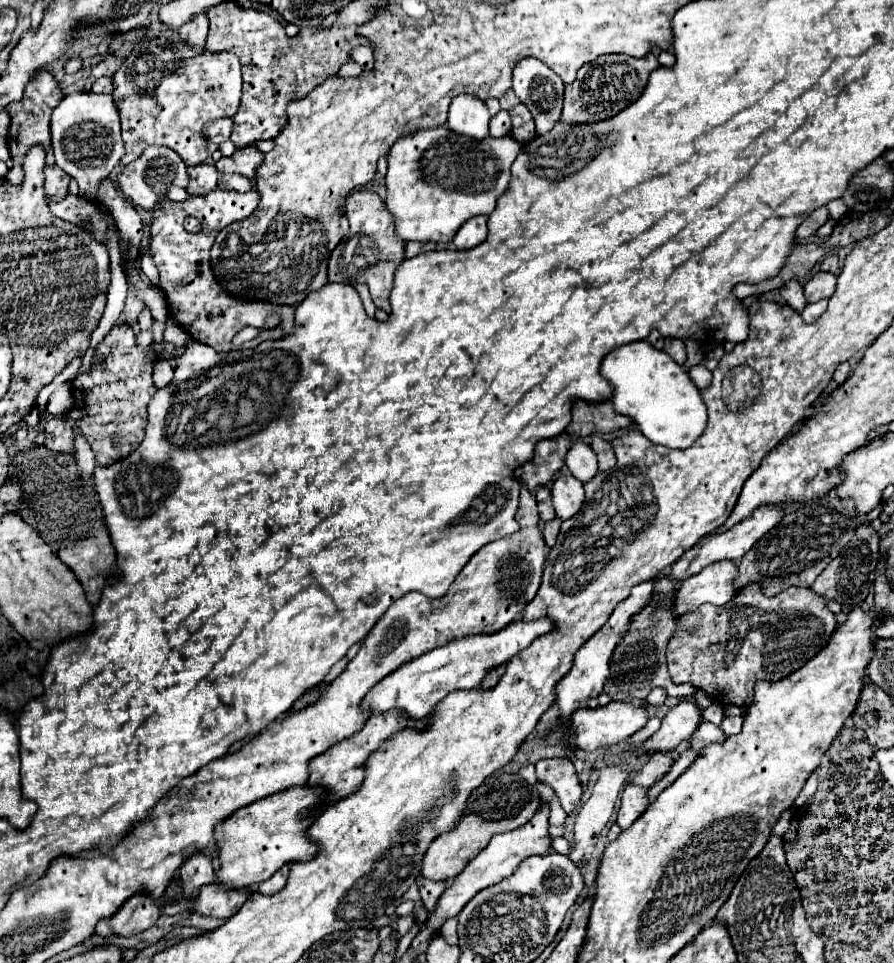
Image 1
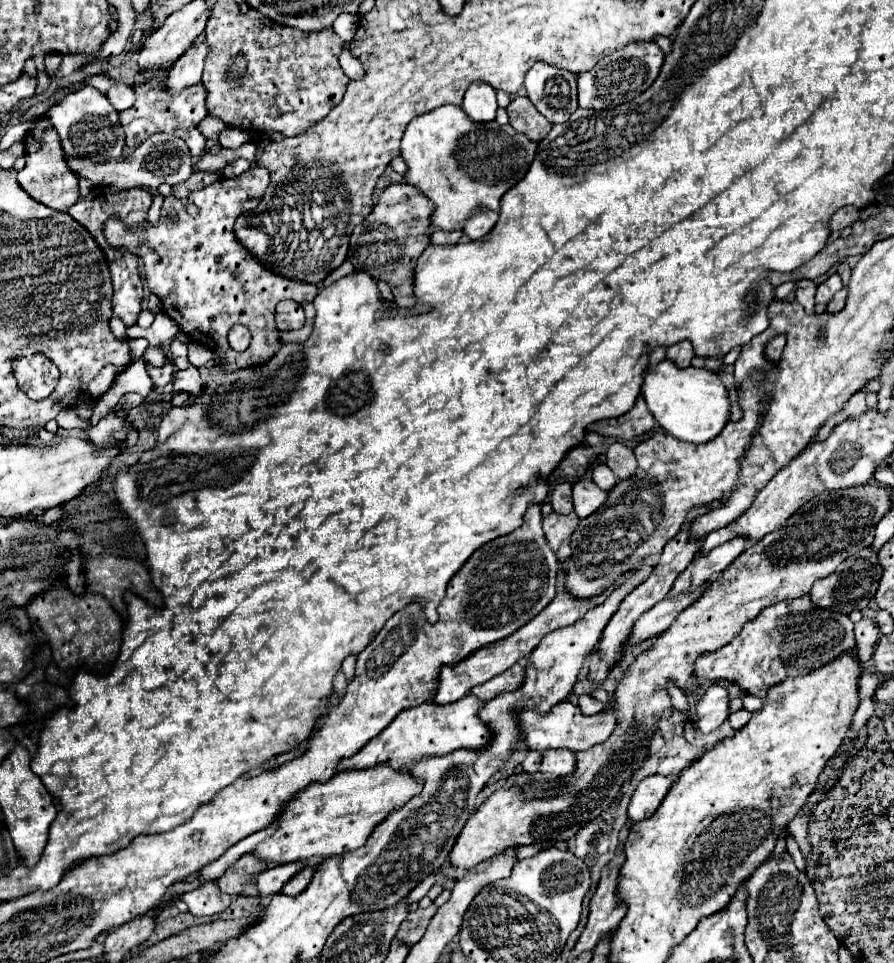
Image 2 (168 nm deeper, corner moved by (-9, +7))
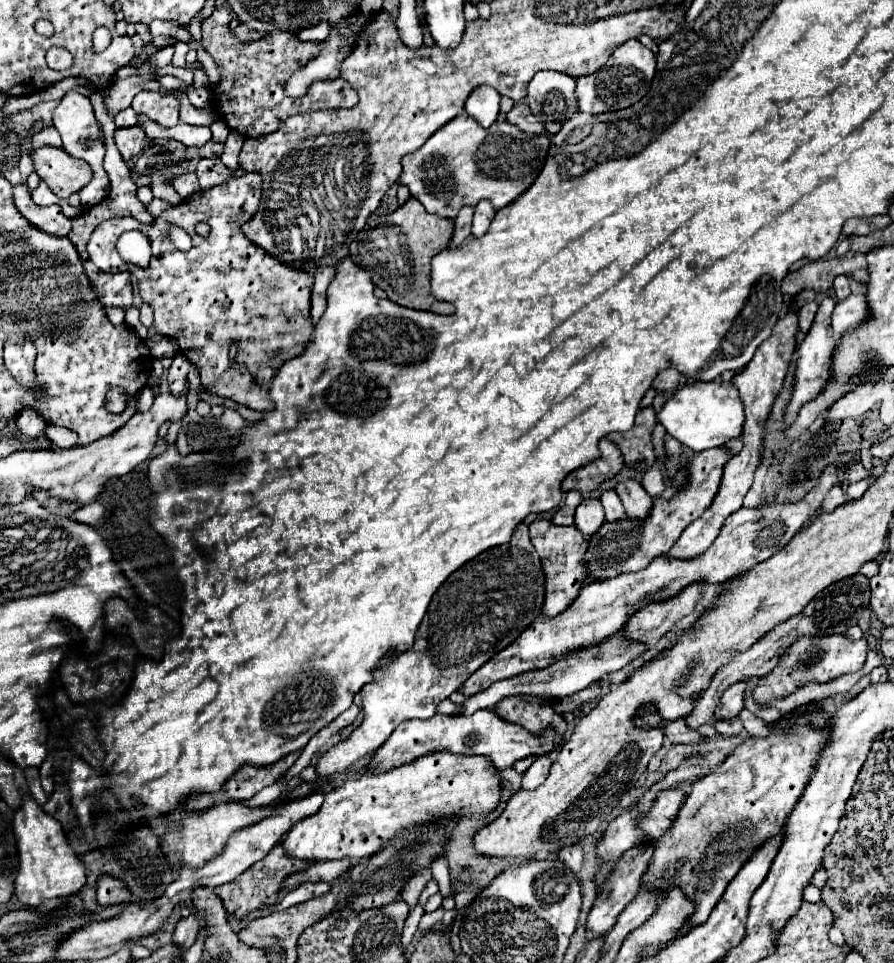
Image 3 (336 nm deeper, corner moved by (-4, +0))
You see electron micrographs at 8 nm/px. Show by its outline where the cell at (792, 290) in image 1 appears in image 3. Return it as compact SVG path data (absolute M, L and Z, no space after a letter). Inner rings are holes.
M810 301L810 303L804 303L802 307L800 307L800 331L806 335L808 331L810 331L810 327L812 327L812 321L814 321L814 315L816 315L816 311L818 311L818 303L816 301Z

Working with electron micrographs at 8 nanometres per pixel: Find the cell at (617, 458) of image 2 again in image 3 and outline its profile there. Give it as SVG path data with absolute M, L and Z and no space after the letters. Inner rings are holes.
M624 481L618 485L616 489L620 501L624 503L624 509L626 509L626 515L640 523L642 519L648 519L650 515L650 509L652 509L652 503L654 499L644 491L644 487L638 483L638 481Z

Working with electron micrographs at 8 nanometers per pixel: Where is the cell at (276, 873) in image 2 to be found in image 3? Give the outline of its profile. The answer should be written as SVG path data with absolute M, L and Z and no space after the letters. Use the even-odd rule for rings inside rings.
M340 859L340 861L318 861L314 865L310 865L306 871L300 871L300 873L294 873L286 879L284 887L286 889L294 889L298 887L300 883L306 883L306 881L312 881L312 883L318 883L318 881L334 881L342 875L346 875L348 871L352 869L352 859Z

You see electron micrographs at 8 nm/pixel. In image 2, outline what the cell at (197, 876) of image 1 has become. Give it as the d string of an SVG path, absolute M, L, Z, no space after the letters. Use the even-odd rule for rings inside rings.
M209 880L209 882L203 882L199 888L195 888L193 892L183 894L181 900L189 906L189 912L193 916L213 916L223 912L229 906L231 896L223 894L217 882Z

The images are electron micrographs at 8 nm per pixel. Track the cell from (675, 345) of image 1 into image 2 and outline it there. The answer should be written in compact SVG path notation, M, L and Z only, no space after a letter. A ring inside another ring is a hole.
M687 340L677 342L677 344L673 344L673 346L669 346L669 348L667 348L667 358L669 358L669 360L673 360L679 368L689 366L689 364L691 364L691 360L693 360L693 356L695 356L693 346L691 346Z

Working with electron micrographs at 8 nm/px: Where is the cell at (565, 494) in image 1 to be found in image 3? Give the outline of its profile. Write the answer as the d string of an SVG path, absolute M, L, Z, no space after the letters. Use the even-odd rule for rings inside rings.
M584 499L584 503L578 505L576 509L576 527L584 535L594 535L604 523L604 509L598 499Z

